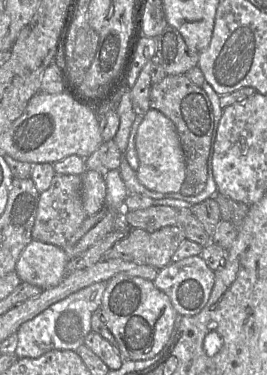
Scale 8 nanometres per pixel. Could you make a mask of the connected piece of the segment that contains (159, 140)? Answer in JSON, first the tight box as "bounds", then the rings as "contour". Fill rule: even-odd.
{"bounds":[136,109,186,193],"contour":[[[149,109],[137,131],[136,151],[139,159],[137,177],[146,188],[161,193],[180,192],[186,175],[185,156],[175,125],[168,117]]]}

